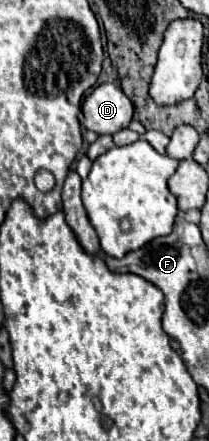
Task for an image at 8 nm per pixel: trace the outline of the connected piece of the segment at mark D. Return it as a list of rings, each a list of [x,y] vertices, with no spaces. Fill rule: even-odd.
[[[101,83],[83,101],[85,127],[99,135],[113,135],[129,127],[133,119],[133,103],[113,83]]]

